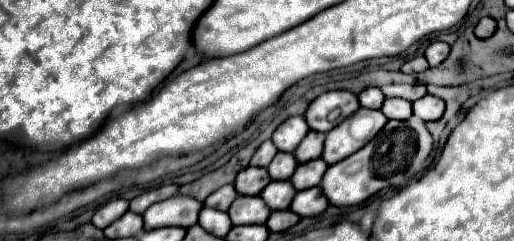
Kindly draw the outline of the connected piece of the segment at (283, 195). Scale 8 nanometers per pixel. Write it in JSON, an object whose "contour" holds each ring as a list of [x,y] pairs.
{"contour":[[[271,181],[263,191],[261,191],[261,197],[263,201],[269,205],[271,211],[277,211],[277,209],[289,209],[293,197],[295,197],[295,189],[293,189],[293,183],[291,181]]]}

